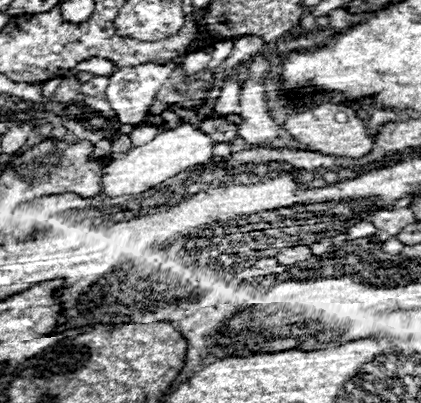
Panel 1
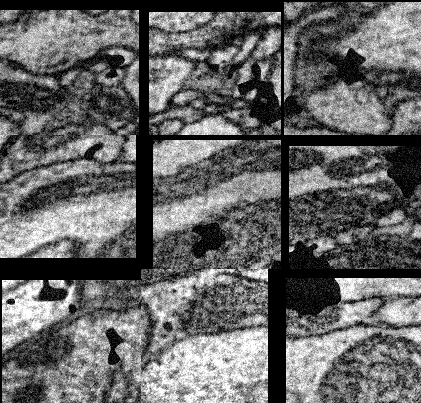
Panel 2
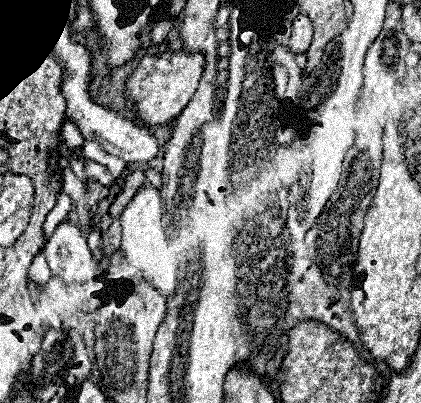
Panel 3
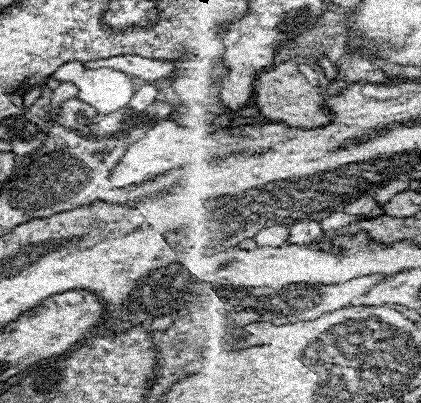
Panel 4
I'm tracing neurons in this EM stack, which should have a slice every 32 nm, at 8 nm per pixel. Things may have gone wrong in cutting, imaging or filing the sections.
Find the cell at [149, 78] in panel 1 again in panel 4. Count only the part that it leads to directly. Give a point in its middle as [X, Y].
[109, 90]

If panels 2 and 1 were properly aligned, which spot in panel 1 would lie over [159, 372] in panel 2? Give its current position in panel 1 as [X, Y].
[191, 393]

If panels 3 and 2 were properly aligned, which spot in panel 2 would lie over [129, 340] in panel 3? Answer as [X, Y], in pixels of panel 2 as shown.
[71, 135]

